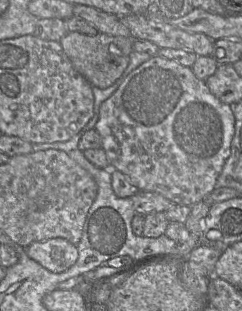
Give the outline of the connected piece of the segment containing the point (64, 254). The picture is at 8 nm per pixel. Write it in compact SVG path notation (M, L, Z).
M63 238L34 242L26 248L30 259L52 273L62 273L78 260L77 246Z

